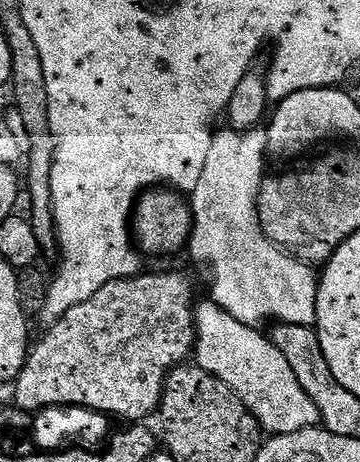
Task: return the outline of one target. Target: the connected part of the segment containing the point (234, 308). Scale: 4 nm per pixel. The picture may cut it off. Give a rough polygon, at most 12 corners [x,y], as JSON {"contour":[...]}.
{"contour":[[217,130],[187,254],[234,321],[315,328],[318,275],[258,217],[268,132]]}

